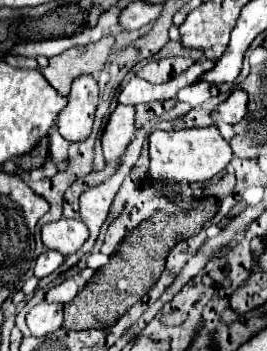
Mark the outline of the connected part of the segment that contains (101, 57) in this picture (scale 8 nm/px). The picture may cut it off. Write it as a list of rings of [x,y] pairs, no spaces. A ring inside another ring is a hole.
[[[108,36],[94,44],[68,48],[60,56],[50,58],[48,66],[40,68],[40,72],[62,96],[68,96],[70,84],[76,76],[82,76],[82,74],[96,76],[104,68],[108,60],[106,54],[110,52],[112,44],[114,44],[114,38]]]

